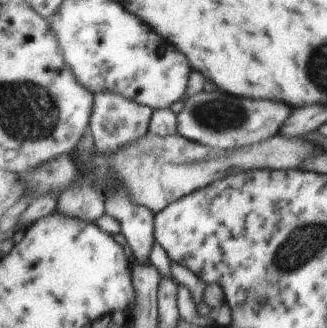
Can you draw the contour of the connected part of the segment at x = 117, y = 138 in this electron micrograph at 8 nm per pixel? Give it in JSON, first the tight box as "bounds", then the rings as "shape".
{"bounds":[89,91,154,157],"shape":[[[101,91],[94,94],[95,107],[92,108],[89,133],[94,138],[95,148],[108,157],[116,155],[123,147],[138,141],[150,132],[150,122],[154,110],[115,91]]]}

